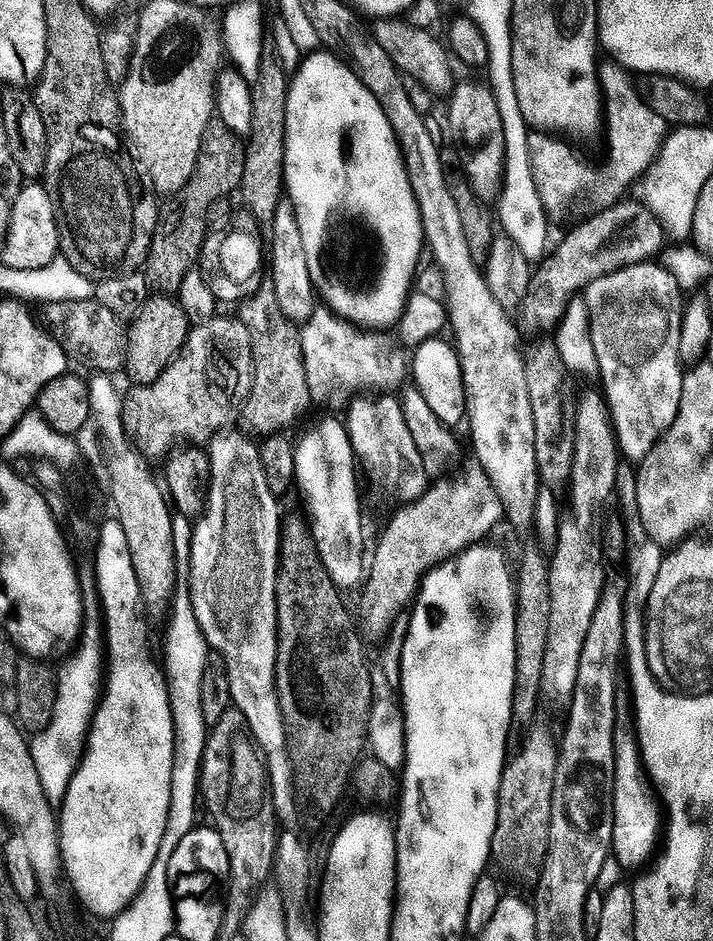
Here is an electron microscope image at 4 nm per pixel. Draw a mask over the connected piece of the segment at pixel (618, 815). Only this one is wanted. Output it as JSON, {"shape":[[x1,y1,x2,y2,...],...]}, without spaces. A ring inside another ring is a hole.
{"shape":[[635,743,622,744,616,750,615,841,614,856,624,864,647,865,653,859,652,847,657,847,662,836,662,808,657,797,648,800,653,792,649,781,642,775,642,757],[641,776,641,777,640,777],[657,839,657,840,656,840]]}

